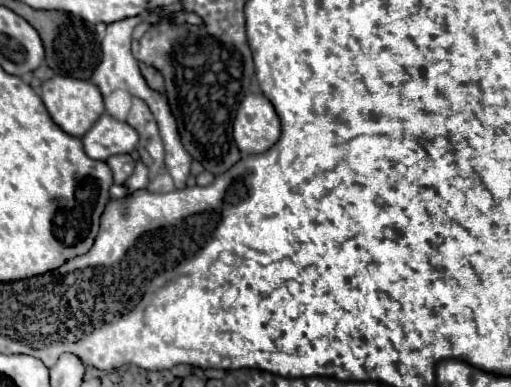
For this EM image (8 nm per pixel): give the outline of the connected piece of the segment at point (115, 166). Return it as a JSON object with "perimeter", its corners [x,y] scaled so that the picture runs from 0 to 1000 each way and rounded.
{"perimeter":[[[256,398],[217,403],[217,408],[209,413],[209,424],[213,424],[213,434],[221,439],[221,460],[225,460],[229,475],[241,475],[241,470],[256,455],[256,444],[260,444],[260,434],[264,434],[264,413],[260,413]]]}

